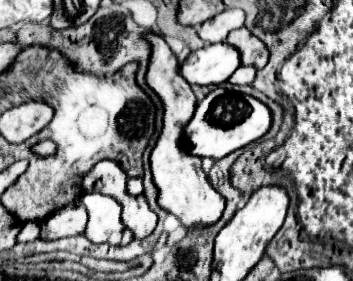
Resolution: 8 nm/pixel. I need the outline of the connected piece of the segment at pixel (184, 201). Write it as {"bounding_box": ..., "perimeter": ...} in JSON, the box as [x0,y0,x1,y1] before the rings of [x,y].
{"bounding_box":[144,34,226,228],"perimeter":[[[146,34],[144,36],[150,44],[150,64],[146,70],[146,84],[150,90],[160,98],[164,106],[164,124],[162,132],[156,140],[156,146],[150,154],[150,166],[152,166],[152,180],[158,188],[158,206],[166,212],[172,212],[186,228],[192,226],[208,226],[216,224],[222,216],[222,210],[226,206],[226,200],[212,188],[206,174],[202,172],[202,160],[198,156],[188,156],[184,152],[184,126],[190,122],[194,108],[196,108],[196,96],[192,94],[190,84],[184,84],[180,76],[176,76],[176,56],[164,42],[160,34]]]}

